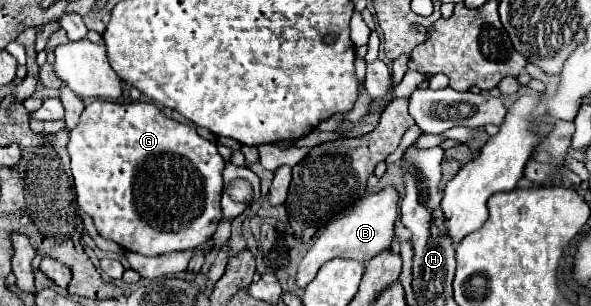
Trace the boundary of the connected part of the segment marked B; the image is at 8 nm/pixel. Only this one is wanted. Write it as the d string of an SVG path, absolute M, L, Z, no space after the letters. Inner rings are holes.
M387 186L379 192L367 194L359 204L349 210L343 218L331 222L321 236L315 240L315 244L305 254L303 262L299 264L297 272L297 286L305 288L319 272L319 268L333 258L355 258L357 262L367 262L373 256L381 254L381 250L387 250L393 242L393 226L397 220L397 204L399 204L399 192L393 186Z

